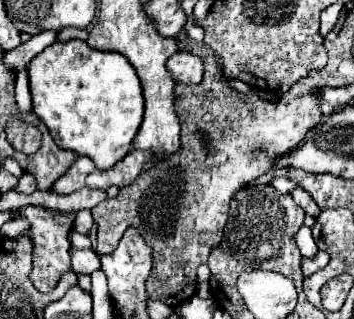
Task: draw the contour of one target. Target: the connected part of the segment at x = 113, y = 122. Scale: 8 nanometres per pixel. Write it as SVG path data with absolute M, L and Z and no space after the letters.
M70 39L66 43L54 41L28 63L28 79L34 113L48 127L54 143L60 149L78 151L78 155L90 157L100 169L112 167L128 153L132 139L142 123L144 97L136 71L132 69L128 59L124 59L124 55L90 49L80 39Z

